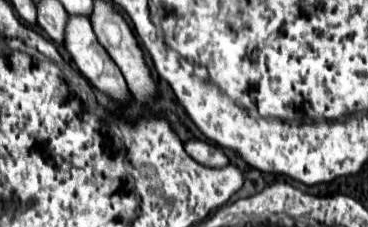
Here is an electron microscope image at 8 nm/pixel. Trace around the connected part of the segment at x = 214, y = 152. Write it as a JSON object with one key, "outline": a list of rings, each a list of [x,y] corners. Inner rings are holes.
{"outline":[[[190,139],[184,143],[184,149],[186,153],[200,165],[204,167],[226,167],[228,163],[228,157],[224,155],[224,151],[212,143],[206,143],[206,141],[198,141],[198,139]]]}

